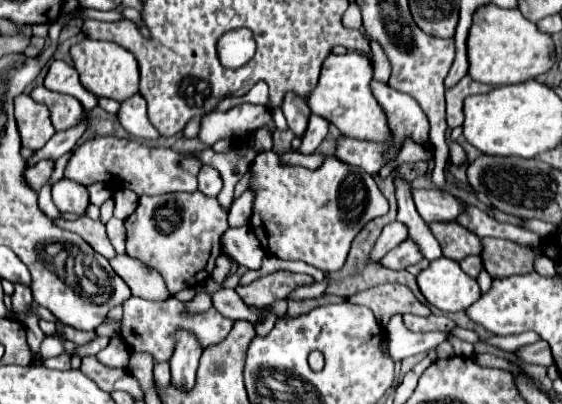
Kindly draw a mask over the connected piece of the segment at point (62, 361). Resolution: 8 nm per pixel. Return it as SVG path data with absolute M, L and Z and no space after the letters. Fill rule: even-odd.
M61 353L61 355L53 357L53 359L45 359L45 361L43 361L43 365L47 365L49 369L67 371L67 369L71 369L71 357L69 357L67 353Z

